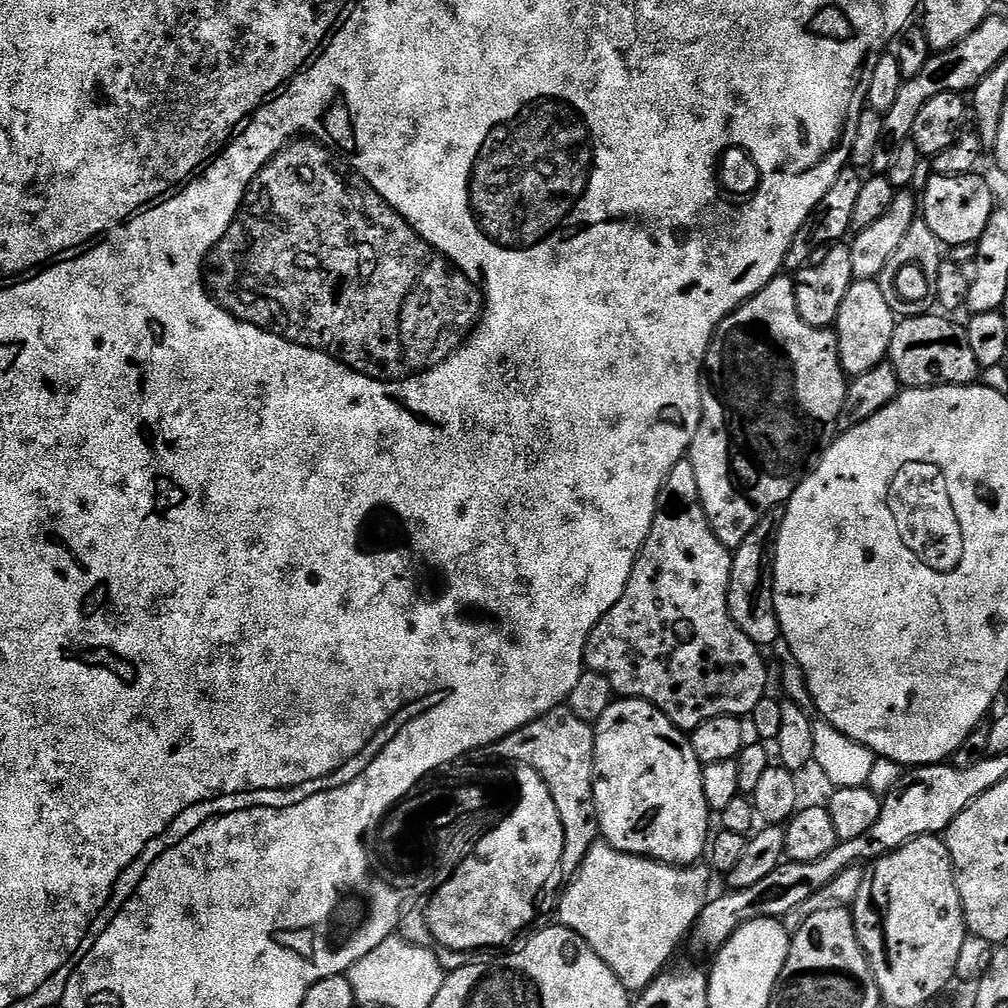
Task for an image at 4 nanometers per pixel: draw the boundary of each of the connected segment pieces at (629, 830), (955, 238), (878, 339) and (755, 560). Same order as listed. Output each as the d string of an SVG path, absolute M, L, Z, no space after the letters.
M631 698L617 699L602 714L600 720L595 721L596 745L594 746L594 802L598 810L598 822L603 843L608 844L619 852L629 852L635 856L647 856L649 860L661 860L663 864L675 864L677 866L692 866L696 860L705 855L710 843L710 831L708 832L708 816L710 809L706 802L706 794L702 791L702 774L704 773L700 759L694 754L692 741L681 729L670 722L665 712L660 711L656 705L648 700L633 700Z
M932 174L928 185L924 188L924 200L922 196L922 218L930 230L934 230L934 238L940 240L941 245L956 248L959 244L975 245L980 235L988 229L988 223L992 213L997 211L998 204L992 197L992 188L980 177L980 174L969 174L967 176L941 176Z
M853 280L846 298L842 300L842 310L834 325L845 377L861 376L888 360L897 323L898 317L890 310L890 302L886 302L886 294L882 294L877 281Z
M765 518L760 525L732 552L732 569L728 587L728 609L732 620L757 646L772 644L781 639L780 623L776 607L772 601L772 577L774 575L774 557L776 538L780 531L780 520Z

